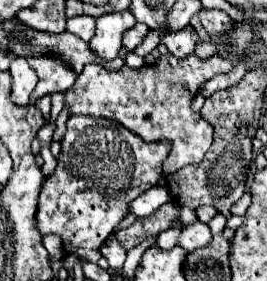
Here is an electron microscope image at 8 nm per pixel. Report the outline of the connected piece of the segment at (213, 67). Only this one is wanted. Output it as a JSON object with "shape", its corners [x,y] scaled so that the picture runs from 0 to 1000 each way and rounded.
{"shape":[[[637,189],[599,203],[577,231],[539,231],[524,246],[457,238],[442,253],[397,253],[375,231],[330,231],[247,324],[247,381],[262,381],[270,409],[285,402],[442,431],[539,502],[644,502],[644,537],[614,573],[614,623],[637,623],[697,587],[749,580],[794,516],[787,438],[727,402],[712,374],[764,288],[816,260],[861,260],[869,246],[876,217],[824,196],[757,217],[734,196],[659,210]]]}

